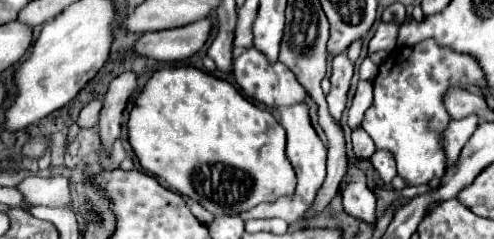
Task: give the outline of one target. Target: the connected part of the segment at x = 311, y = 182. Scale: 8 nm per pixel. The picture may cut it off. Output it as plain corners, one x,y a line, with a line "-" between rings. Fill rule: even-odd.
297,103
291,107
285,107
281,111
281,125
287,131
287,157
297,173
297,189
295,189
295,197
293,199
279,199
277,203
269,205
269,203
261,203
255,209
243,213
243,219
257,219
257,217
281,217
287,223
295,223
299,221
305,211
311,207
317,189
321,187
323,179
325,179
325,159
327,159
327,149
323,145
323,141
319,139
317,131
311,125
311,117
309,117
309,107
307,103

